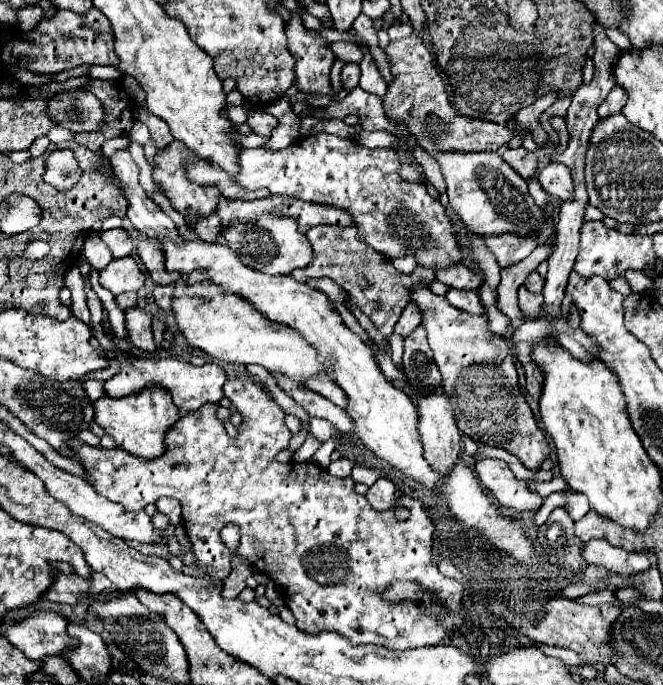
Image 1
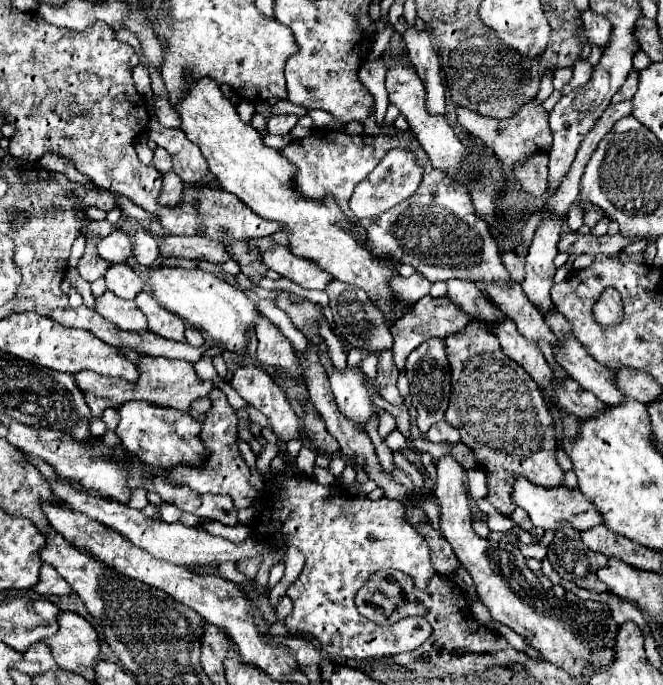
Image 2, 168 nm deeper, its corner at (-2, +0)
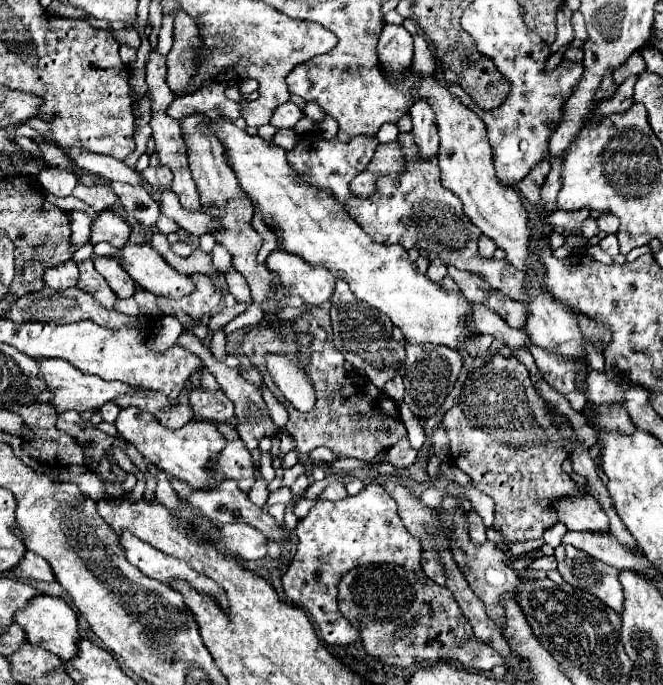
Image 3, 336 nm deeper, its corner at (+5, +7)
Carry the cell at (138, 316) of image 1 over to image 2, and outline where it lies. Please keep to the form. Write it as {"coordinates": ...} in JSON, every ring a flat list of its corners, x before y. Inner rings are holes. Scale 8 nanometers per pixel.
{"coordinates":[[104,292,104,296,96,302,96,312,104,316,108,322,116,324,122,330,128,332,146,332,148,320,140,312,134,300,122,300,114,296,112,292]]}

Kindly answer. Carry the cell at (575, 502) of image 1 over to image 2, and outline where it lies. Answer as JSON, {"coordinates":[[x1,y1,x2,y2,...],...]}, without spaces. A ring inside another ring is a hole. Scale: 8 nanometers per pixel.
{"coordinates":[[514,476,512,478,512,494,510,494,510,498,514,500,516,506,520,506,522,510,528,512,528,516,530,516,534,526,540,526,544,530,556,528,562,520,570,522,572,528,576,528,578,532,588,530,588,528,592,528,596,524,602,524,602,516,596,510,596,506,590,504,578,490,572,490,572,488,564,488,564,486,542,488,542,486,532,484,524,476]]}

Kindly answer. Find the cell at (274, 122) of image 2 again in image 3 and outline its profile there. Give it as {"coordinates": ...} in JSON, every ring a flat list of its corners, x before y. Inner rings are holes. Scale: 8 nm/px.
{"coordinates":[[287,101,287,103,283,103,283,105,279,105,279,107,275,109,275,113,273,113,273,117,271,117,271,125,275,125,277,129,293,129,295,123,297,123,301,117,303,117,301,109,299,109,295,103]]}

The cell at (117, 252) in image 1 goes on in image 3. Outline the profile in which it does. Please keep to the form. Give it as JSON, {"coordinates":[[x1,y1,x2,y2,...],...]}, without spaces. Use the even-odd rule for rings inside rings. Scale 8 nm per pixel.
{"coordinates":[[101,211,97,213,97,217,93,219,93,229,91,229,91,243,109,243,113,247,123,247,131,237,131,227,117,217,111,211]]}

